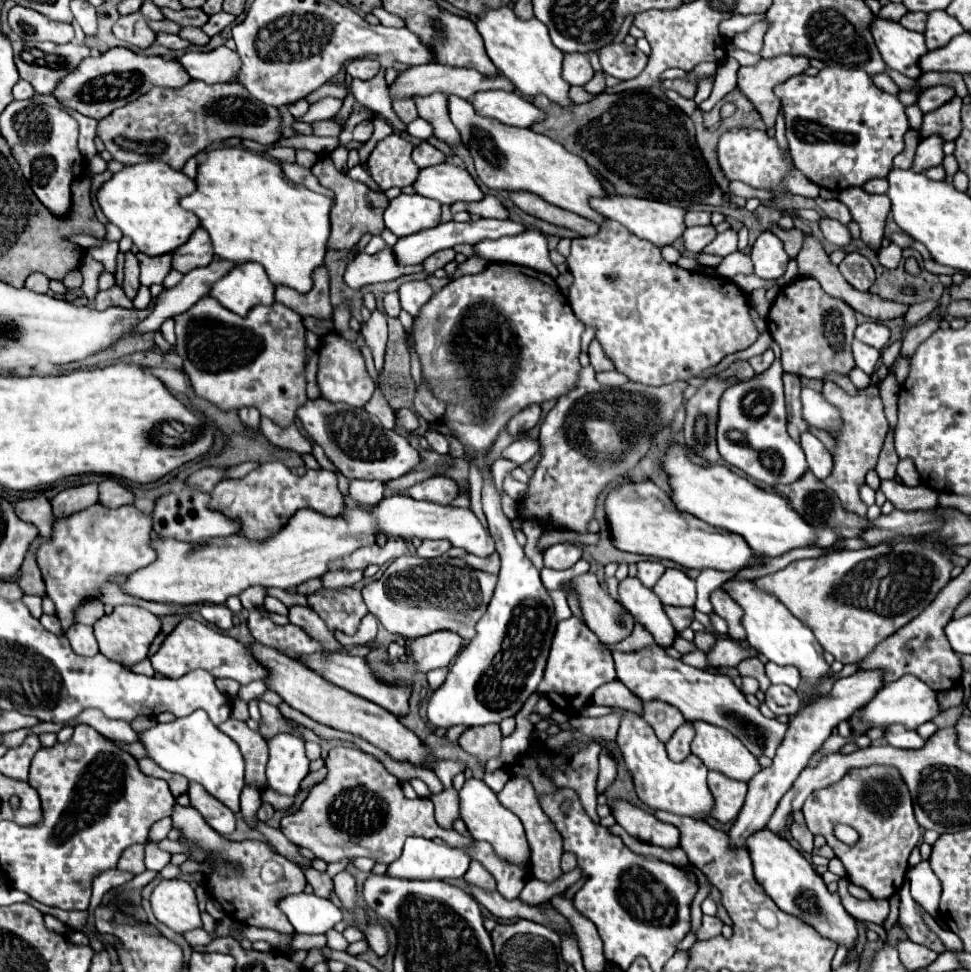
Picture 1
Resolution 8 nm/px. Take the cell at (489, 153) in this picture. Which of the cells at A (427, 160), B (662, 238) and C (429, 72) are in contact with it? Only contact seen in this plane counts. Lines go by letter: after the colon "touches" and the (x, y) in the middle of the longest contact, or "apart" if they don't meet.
A: apart
B: touches (593, 207)
C: touches (459, 97)

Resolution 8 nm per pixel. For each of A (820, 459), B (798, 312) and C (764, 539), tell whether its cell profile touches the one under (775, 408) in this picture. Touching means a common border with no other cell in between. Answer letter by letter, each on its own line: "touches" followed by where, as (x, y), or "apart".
A: touches (804, 454)
B: touches (782, 366)
C: touches (759, 483)

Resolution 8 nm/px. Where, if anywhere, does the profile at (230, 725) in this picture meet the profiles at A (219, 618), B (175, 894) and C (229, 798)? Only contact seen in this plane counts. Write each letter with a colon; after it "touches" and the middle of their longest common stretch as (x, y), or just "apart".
A: apart
B: apart
C: touches (239, 749)

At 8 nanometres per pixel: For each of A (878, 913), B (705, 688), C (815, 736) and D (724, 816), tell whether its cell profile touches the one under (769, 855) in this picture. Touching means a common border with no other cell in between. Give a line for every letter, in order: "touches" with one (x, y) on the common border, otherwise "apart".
A: touches (845, 908)
B: apart
C: touches (752, 836)
D: apart

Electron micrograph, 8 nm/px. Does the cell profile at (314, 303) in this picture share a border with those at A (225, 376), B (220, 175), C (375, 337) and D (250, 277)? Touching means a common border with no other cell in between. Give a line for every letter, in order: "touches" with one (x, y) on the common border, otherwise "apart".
A: touches (289, 308)
B: touches (300, 291)
C: apart
D: touches (274, 294)

